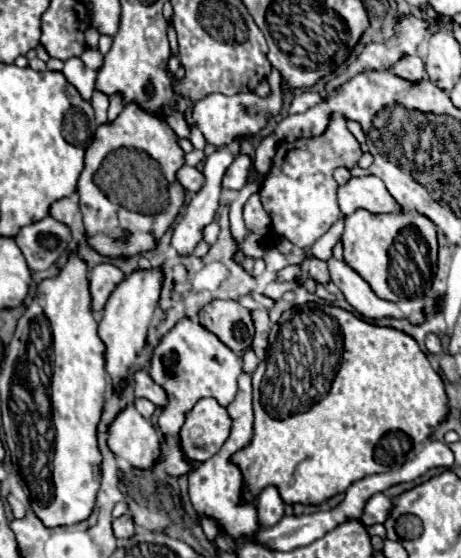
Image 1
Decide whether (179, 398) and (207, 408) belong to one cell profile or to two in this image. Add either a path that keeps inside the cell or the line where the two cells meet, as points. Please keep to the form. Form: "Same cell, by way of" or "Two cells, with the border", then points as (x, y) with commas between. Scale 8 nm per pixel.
Two cells, with the border (190, 460), (185, 458), (184, 452), (181, 450), (179, 438), (186, 413), (191, 411), (196, 403), (205, 398), (214, 398), (222, 407), (226, 408)

